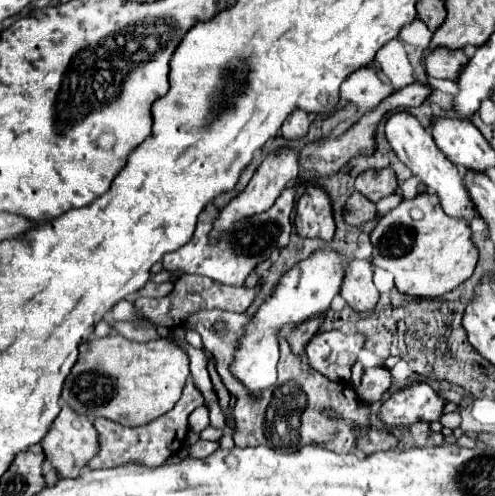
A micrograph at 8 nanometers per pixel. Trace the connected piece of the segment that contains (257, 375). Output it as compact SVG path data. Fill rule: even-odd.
M328 248L316 250L310 258L298 262L296 266L280 278L272 296L260 306L254 320L248 324L248 332L240 342L236 360L232 362L232 374L248 388L250 394L258 394L260 390L264 390L276 382L276 364L278 364L276 334L280 332L280 328L288 322L292 326L296 326L298 322L328 310L332 298L340 290L340 282L342 282L342 274L344 274L344 258L338 252L332 252ZM296 266L300 272L298 282L296 282Z

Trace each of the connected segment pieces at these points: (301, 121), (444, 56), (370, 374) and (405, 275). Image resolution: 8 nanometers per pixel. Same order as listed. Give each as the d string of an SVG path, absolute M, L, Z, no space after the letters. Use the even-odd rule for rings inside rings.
M298 110L298 112L292 112L284 124L282 124L282 136L286 140L296 140L296 138L304 138L308 134L308 126L310 126L310 120L308 120L308 114Z
M436 48L426 58L426 70L430 78L444 78L456 82L460 76L460 70L468 64L468 56L464 50L448 50L448 48Z
M382 364L374 366L374 368L366 368L364 370L364 376L362 376L362 382L358 386L358 394L364 402L372 404L372 402L378 402L382 400L382 396L386 394L386 390L390 388L392 384L392 376L390 376L390 370L384 368Z
M422 192L414 196L412 200L402 200L398 208L382 216L376 224L376 228L370 234L370 240L374 244L372 252L372 264L388 270L394 274L396 288L402 294L418 296L418 298L438 298L450 290L454 290L458 284L468 280L478 264L478 248L472 242L472 230L466 220L462 218L450 218L444 214L440 206L440 198L430 192Z

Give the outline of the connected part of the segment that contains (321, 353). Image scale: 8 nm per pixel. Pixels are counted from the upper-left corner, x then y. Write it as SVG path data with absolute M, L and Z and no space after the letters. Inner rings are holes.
M330 330L316 334L306 344L304 354L308 358L308 364L320 374L332 380L348 382L350 368L356 362L356 354L362 346L364 346L362 334L346 336L340 330Z

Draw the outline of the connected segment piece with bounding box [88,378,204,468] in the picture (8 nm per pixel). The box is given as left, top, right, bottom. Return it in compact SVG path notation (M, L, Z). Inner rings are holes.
M190 378L184 386L184 392L182 392L182 398L178 400L178 404L170 412L162 414L160 418L156 418L144 426L122 426L108 418L94 418L92 424L98 432L100 450L88 462L88 468L112 468L112 466L120 466L130 460L144 462L146 466L164 464L170 456L174 456L184 446L186 436L188 436L188 416L192 410L196 410L202 404L204 404L204 396L198 390L198 386L194 384L194 380Z

